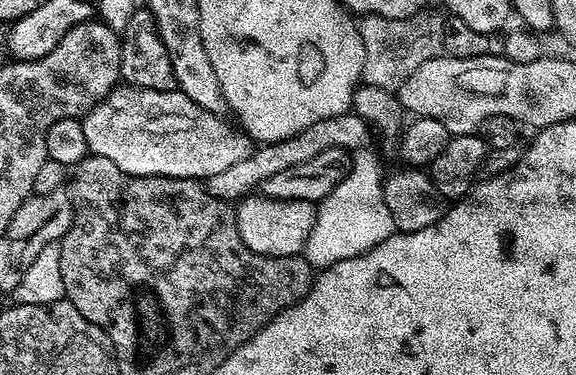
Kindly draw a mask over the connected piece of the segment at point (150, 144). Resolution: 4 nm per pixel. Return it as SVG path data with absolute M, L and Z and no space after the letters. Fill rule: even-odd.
M119 86L113 88L113 90L111 90L102 101L81 117L87 149L89 149L91 153L103 155L104 158L108 158L109 161L114 162L118 169L126 173L127 177L179 176L185 180L196 181L201 181L203 178L211 176L212 174L220 174L220 170L225 170L227 166L232 166L235 162L240 162L243 158L250 157L253 152L253 140L237 127L234 127L235 129L229 128L229 126L220 119L222 118L219 115L216 115L213 112L205 112L203 108L196 106L192 102L192 98L188 98L183 92L177 90L166 91L164 89L142 89L131 86Z

